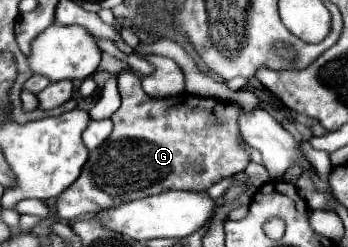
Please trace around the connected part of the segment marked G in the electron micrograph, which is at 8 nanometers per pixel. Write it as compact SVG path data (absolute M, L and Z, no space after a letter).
M120 71L118 89L122 105L112 115L114 131L100 149L90 153L78 181L56 199L56 217L72 221L168 189L206 191L250 163L250 155L238 143L242 137L236 105L190 93L150 97L132 71Z

